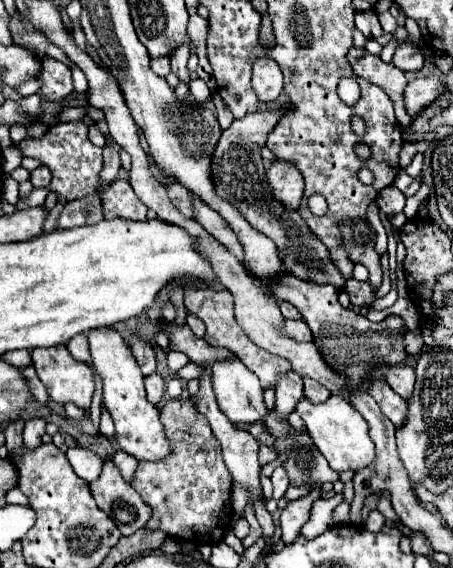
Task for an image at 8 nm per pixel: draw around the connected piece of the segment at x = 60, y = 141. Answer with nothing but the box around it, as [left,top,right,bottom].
[17,122,103,206]

